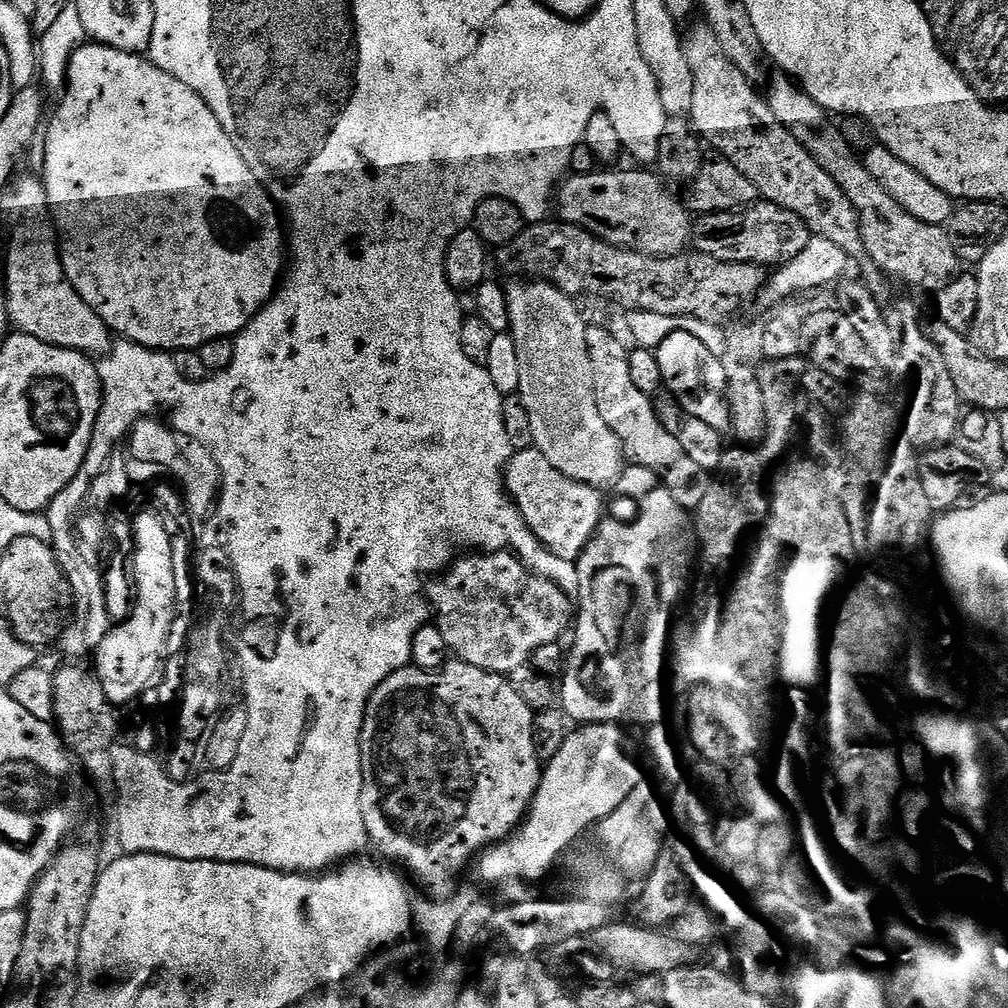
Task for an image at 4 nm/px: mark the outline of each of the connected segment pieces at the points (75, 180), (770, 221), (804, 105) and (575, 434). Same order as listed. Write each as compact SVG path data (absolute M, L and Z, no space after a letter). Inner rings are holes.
M95 42L85 43L72 55L68 65L66 91L63 93L63 96L64 101L61 102L60 109L57 110L56 117L52 120L52 125L50 125L51 120L47 125L46 135L43 137L43 140L45 140L44 172L42 171L42 179L46 186L49 209L51 209L57 217L60 215L62 219L69 220L72 224L77 224L77 226L84 231L74 233L72 241L70 241L68 245L65 243L62 248L64 273L69 282L74 286L76 293L79 294L91 308L96 309L97 314L104 319L105 324L108 325L109 329L111 329L117 337L134 344L141 344L142 347L159 349L162 352L175 354L185 350L198 350L206 342L227 340L239 336L240 331L267 306L269 300L276 295L278 289L281 287L282 277L286 272L286 232L282 227L282 216L275 202L273 202L272 197L269 196L264 185L261 184L260 179L256 177L255 170L248 165L246 158L242 158L238 146L234 146L230 134L226 134L226 130L222 128L222 122L218 122L218 118L214 118L214 110L210 110L210 106L206 106L204 99L198 94L194 94L194 90L190 90L190 86L186 86L186 82L178 82L178 78L174 78L168 71L161 68L159 63L153 62L143 55L134 52L123 52L117 48L107 48L105 44L97 44Z
M757 202L735 212L709 212L701 215L695 221L691 243L695 251L710 258L718 258L718 262L781 266L798 258L798 254L806 250L812 238L812 232L806 222L798 218L798 214L777 204Z
M776 74L770 80L767 81L766 99L770 110L774 110L774 118L778 118L778 122L782 122L794 138L798 138L802 147L820 163L822 170L826 170L826 174L842 186L842 194L850 198L860 223L860 237L867 259L872 259L876 263L873 265L887 277L894 276L912 288L925 288L929 294L943 288L962 267L962 261L952 245L952 237L941 225L922 222L898 206L898 202L886 194L882 182L870 174L857 149L848 145L840 132L839 123L825 112L821 104L814 102L808 92L797 87L791 76Z
M516 278L511 282L513 284L507 285L504 293L504 301L508 303L508 327L518 350L518 395L522 406L526 406L526 414L530 414L533 445L556 470L571 480L599 488L608 483L611 485L623 471L625 454L614 430L610 430L610 426L602 422L602 414L598 414L594 374L586 342L589 325L580 317L577 301L561 292L555 284L535 278Z

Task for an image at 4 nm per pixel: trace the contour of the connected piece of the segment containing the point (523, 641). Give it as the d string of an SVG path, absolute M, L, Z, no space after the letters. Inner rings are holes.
M511 551L461 555L443 576L444 585L436 592L436 604L434 600L434 623L442 630L449 653L470 666L511 674L525 667L540 646L559 641L567 628L569 631L574 616L573 601L572 604L568 601L571 600L569 593L563 592L553 580L537 576Z

